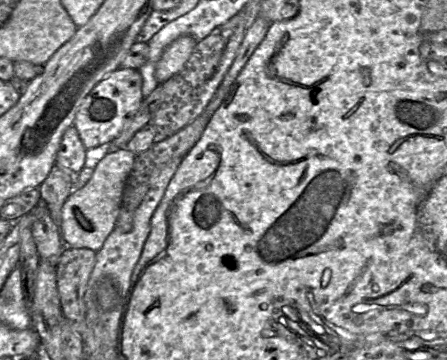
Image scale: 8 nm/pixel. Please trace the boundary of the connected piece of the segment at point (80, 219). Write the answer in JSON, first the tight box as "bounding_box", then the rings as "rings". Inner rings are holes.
{"bounding_box":[59,148,136,250],"rings":[[[126,148],[113,149],[94,162],[94,172],[87,184],[71,192],[61,210],[59,225],[64,246],[100,250],[114,230],[122,205],[127,179],[136,155]]]}

